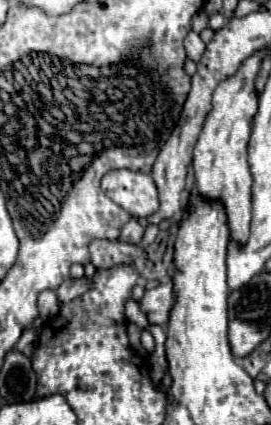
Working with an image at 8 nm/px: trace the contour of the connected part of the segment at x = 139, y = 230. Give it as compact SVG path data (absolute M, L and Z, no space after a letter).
M131 219L131 221L121 229L119 239L121 239L121 241L127 241L127 243L135 243L135 245L139 245L141 239L143 239L143 233L145 233L145 227L139 225L137 219Z

